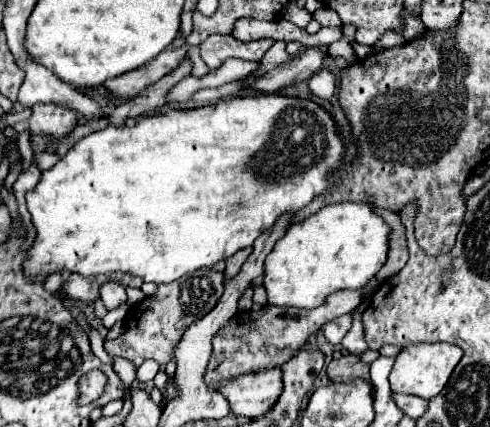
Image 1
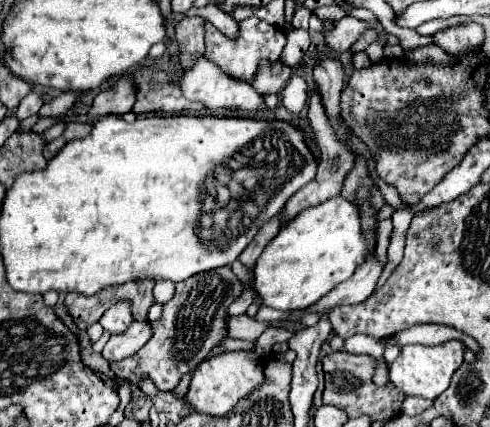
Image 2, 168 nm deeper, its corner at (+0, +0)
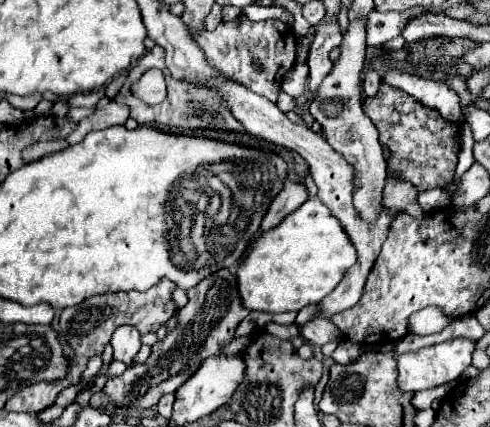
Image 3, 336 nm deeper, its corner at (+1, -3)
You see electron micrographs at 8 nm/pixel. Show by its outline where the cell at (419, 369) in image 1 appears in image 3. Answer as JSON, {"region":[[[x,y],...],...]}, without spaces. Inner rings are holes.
{"region":[[[456,337],[456,339],[448,339],[448,341],[432,345],[432,347],[418,349],[414,353],[400,355],[398,357],[398,369],[396,369],[398,371],[398,387],[404,393],[416,393],[422,389],[434,389],[434,387],[440,387],[448,381],[454,381],[470,365],[472,351],[474,351],[474,341]]]}

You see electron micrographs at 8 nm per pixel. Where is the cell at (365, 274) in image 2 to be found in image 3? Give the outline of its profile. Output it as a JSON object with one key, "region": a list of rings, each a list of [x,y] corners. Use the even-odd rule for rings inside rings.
{"region":[[[362,17],[362,19],[356,19],[356,21],[352,21],[350,25],[348,25],[348,33],[344,35],[344,39],[342,39],[342,45],[340,45],[340,49],[342,49],[342,55],[340,55],[340,59],[334,63],[334,69],[330,71],[330,75],[324,79],[324,83],[320,85],[320,89],[318,89],[318,95],[316,95],[316,99],[310,103],[310,115],[322,125],[322,133],[324,133],[324,137],[328,139],[328,143],[340,153],[340,155],[344,155],[344,159],[348,159],[348,163],[352,163],[352,167],[356,167],[356,175],[360,175],[360,187],[356,187],[356,199],[354,199],[354,203],[356,203],[356,211],[360,211],[360,215],[364,215],[364,219],[376,219],[376,215],[380,213],[380,203],[382,203],[382,191],[384,191],[384,187],[386,187],[386,159],[384,159],[384,153],[382,153],[382,145],[380,145],[380,141],[378,141],[378,131],[376,131],[376,127],[374,127],[374,123],[364,115],[364,111],[362,111],[362,105],[360,105],[360,99],[362,99],[362,95],[360,95],[360,83],[362,83],[362,67],[364,67],[364,51],[366,51],[366,33],[364,33],[364,21],[366,21],[366,17]]]}

